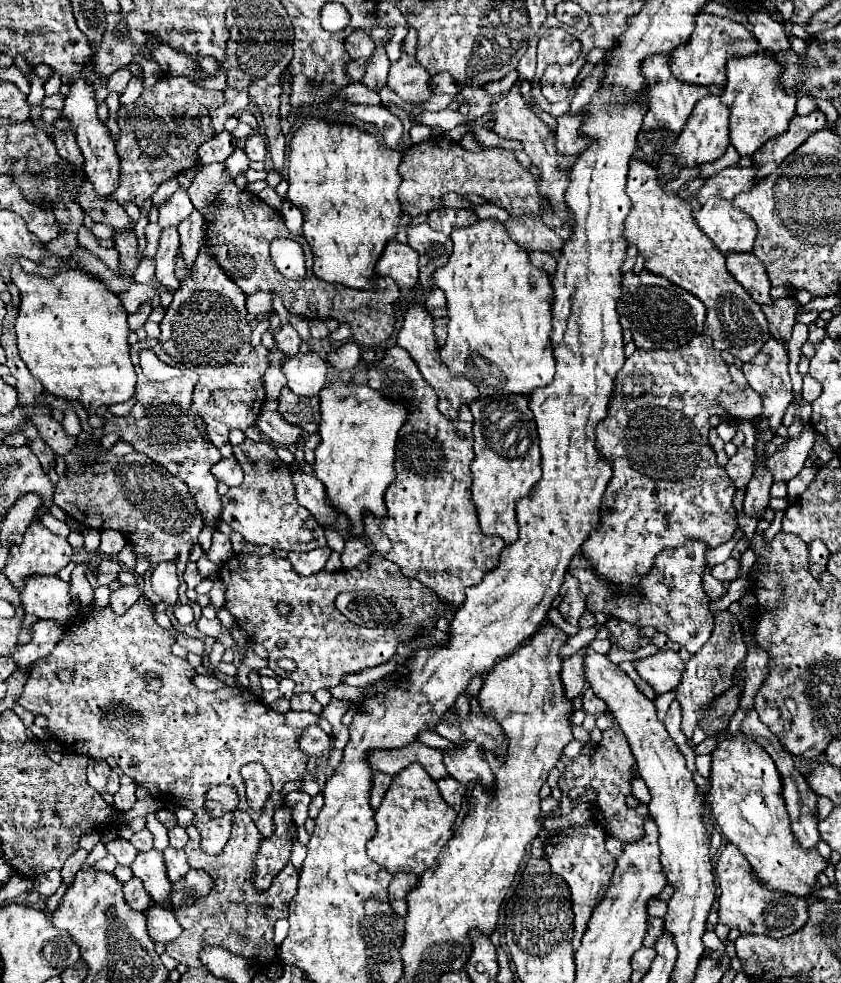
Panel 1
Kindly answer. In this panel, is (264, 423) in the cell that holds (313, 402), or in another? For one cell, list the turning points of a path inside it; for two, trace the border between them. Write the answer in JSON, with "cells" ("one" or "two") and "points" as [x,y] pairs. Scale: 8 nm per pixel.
{"cells":"two","points":[[278,412],[280,413],[280,416],[284,417],[284,420],[291,422],[293,425],[299,425],[300,428],[303,428],[305,435]]}

